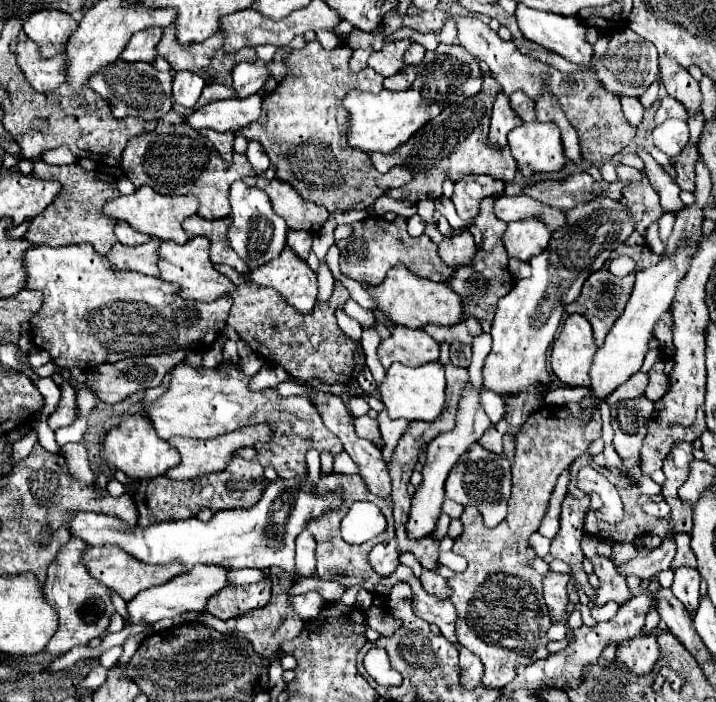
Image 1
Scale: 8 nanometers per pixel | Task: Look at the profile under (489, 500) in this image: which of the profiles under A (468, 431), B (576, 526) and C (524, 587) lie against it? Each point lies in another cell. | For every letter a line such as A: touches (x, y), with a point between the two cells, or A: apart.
A: touches (452, 467)
B: apart
C: touches (506, 504)

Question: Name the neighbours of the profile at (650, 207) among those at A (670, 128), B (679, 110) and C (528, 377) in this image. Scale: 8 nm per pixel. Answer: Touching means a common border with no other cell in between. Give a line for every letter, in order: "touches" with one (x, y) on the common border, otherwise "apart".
A: apart
B: apart
C: touches (630, 213)

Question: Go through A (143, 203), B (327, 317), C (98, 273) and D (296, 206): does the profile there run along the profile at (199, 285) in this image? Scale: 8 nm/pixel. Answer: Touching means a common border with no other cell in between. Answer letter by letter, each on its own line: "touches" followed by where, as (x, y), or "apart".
A: touches (174, 241)
B: touches (226, 277)
C: touches (186, 298)
D: apart

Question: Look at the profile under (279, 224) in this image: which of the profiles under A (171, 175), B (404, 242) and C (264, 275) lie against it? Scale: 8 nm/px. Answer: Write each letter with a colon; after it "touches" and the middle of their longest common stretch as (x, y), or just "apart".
A: touches (229, 194)
B: apart
C: touches (268, 261)

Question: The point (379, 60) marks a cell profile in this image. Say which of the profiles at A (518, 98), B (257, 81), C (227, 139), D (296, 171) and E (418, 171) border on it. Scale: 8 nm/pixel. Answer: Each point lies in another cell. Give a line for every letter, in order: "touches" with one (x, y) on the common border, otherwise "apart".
A: apart
B: apart
C: apart
D: touches (376, 71)
E: apart

